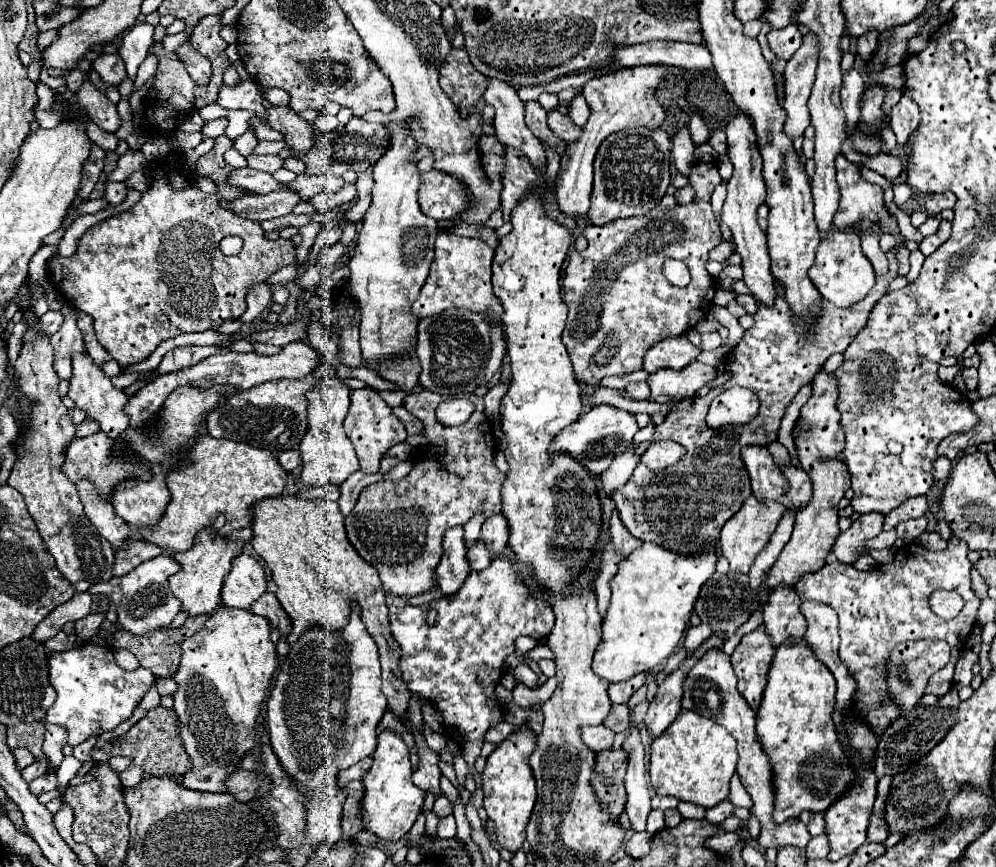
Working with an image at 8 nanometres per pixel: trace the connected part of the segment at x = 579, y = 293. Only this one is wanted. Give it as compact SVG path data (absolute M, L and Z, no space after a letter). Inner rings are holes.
M696 162L688 180L696 192L690 204L676 204L674 208L656 206L642 218L620 218L604 226L588 224L584 228L588 248L584 252L570 252L564 270L568 320L562 342L578 382L598 388L606 376L642 370L644 354L654 342L692 330L712 308L716 282L708 274L706 262L708 252L722 242L720 226L710 206L712 190L722 182L718 162ZM666 258L686 262L692 276L688 286L674 286L662 276Z

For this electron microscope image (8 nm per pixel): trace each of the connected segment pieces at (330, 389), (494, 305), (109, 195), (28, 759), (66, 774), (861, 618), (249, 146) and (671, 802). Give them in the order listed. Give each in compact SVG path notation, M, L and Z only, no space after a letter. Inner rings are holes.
M316 378L312 390L306 392L306 400L308 400L308 430L300 442L300 454L302 454L302 464L304 464L302 484L306 486L342 484L352 472L358 470L358 456L354 454L354 444L350 442L350 438L346 438L346 432L342 426L350 408L350 388L340 378L332 378L332 380Z
M440 232L438 238L436 238L434 260L430 264L430 274L426 278L426 284L420 290L418 302L414 302L414 306L412 306L412 314L418 320L422 320L422 318L428 318L428 316L440 314L442 310L448 310L448 308L468 308L476 314L486 316L490 324L500 324L500 328L504 328L504 324L502 324L502 306L500 306L496 294L492 292L492 282L490 282L492 256L494 256L494 250L480 238L462 238L462 236L456 236L452 232L448 232L448 234Z
M100 178L100 182L104 184L104 200L112 202L112 204L120 204L126 198L126 186L124 182L112 182L106 178Z
M16 748L14 752L14 758L16 758L16 764L18 764L18 770L22 770L22 768L26 768L28 764L32 764L34 762L34 758L32 758L32 754L26 750L26 748Z
M67 756L61 762L61 765L58 768L58 772L56 772L56 776L58 776L58 788L60 788L60 794L58 794L58 798L62 800L62 790L68 786L68 782L80 772L80 768L82 768L82 762L80 760L76 760L74 756Z
M952 538L944 552L930 552L922 544L904 544L892 564L874 566L872 570L856 570L854 566L846 566L840 562L830 562L822 566L818 572L804 574L798 582L798 594L802 600L818 600L830 604L840 618L840 658L856 680L858 690L854 692L854 710L852 714L862 714L870 728L878 738L882 730L900 718L902 712L890 702L890 706L878 706L882 702L882 694L886 694L886 674L888 660L892 650L902 642L914 642L918 638L938 638L946 640L952 648L952 658L946 668L938 670L926 692L942 696L952 688L952 676L956 660L964 648L964 640L968 632L976 624L976 612L980 608L980 598L974 594L970 586L970 568L972 564L966 558L968 546L966 542ZM936 590L954 590L964 598L964 610L954 620L942 620L930 610L928 598Z
M251 127L240 137L236 139L236 146L234 146L241 155L244 157L249 156L253 153L255 147L258 144L258 139L256 138Z
M654 796L652 798L652 808L660 808L660 810L666 810L666 808L676 808L678 806L678 798L670 798L670 796Z

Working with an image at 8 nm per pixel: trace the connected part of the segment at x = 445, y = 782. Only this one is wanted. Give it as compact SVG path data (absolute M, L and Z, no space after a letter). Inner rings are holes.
M442 776L442 778L440 778L440 788L442 788L443 793L449 798L452 805L455 806L455 803L459 797L457 787L452 784L446 776Z

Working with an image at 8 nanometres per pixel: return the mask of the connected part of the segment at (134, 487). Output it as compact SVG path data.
M146 464L152 478L146 482L138 482L136 478L126 478L118 488L114 486L114 494L110 494L110 504L116 514L124 518L130 526L152 526L164 514L166 504L170 502L170 492L164 484L164 468Z

